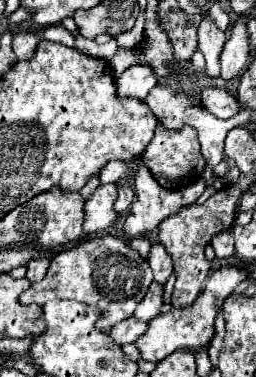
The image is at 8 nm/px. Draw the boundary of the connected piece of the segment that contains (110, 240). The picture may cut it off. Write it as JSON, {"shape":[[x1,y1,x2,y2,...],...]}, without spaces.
{"shape":[[97,237,91,241,79,243,79,247,61,251,51,259,49,271,41,283,31,285,21,293,21,305,43,305,49,299,73,299,101,309,99,331,109,331,119,321,133,315,137,303,143,299,147,287,153,283,151,267,137,251,133,251,119,237]]}

